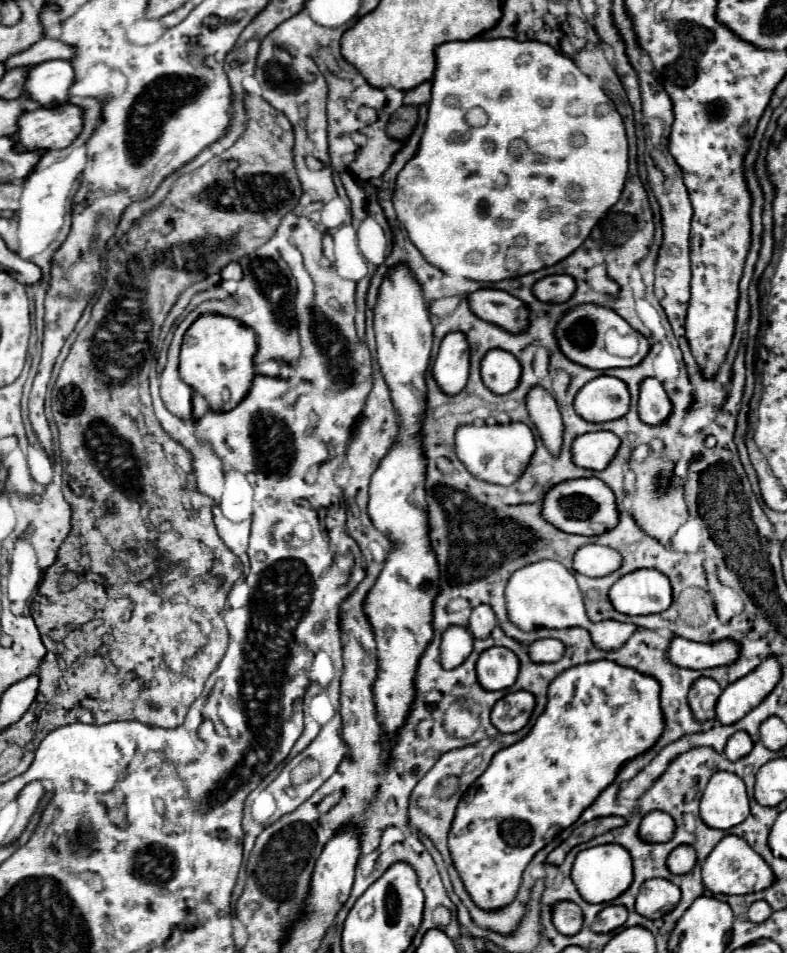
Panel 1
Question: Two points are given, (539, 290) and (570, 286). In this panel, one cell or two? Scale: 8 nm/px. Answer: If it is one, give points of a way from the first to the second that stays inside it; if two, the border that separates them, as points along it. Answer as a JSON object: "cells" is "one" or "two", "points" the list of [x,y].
{"cells":"one","points":[[554,292]]}

